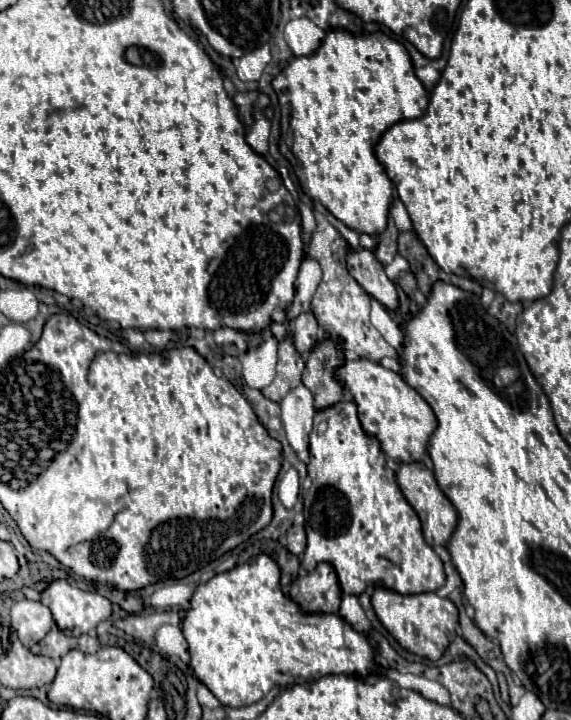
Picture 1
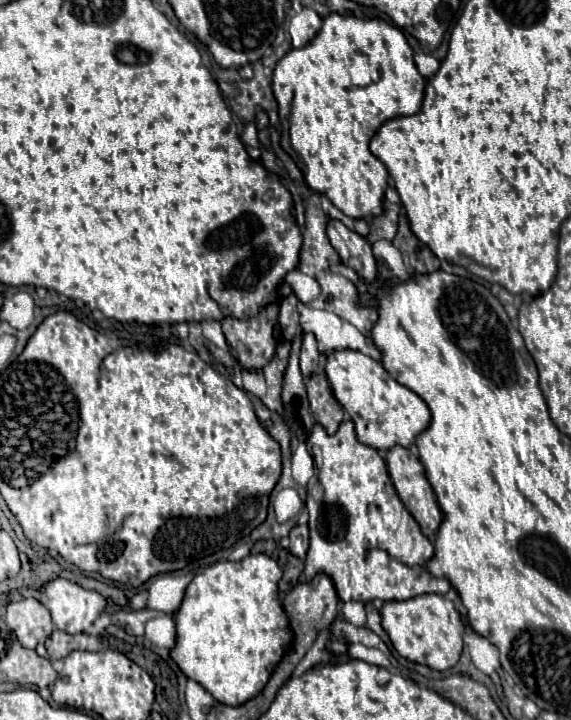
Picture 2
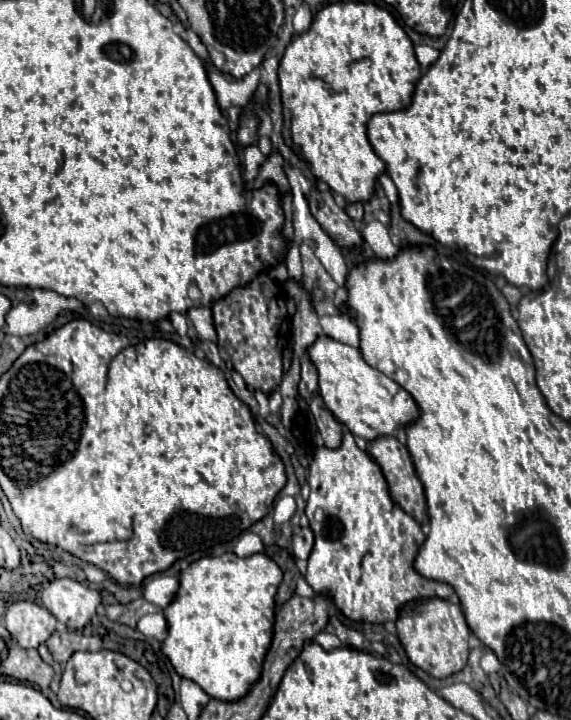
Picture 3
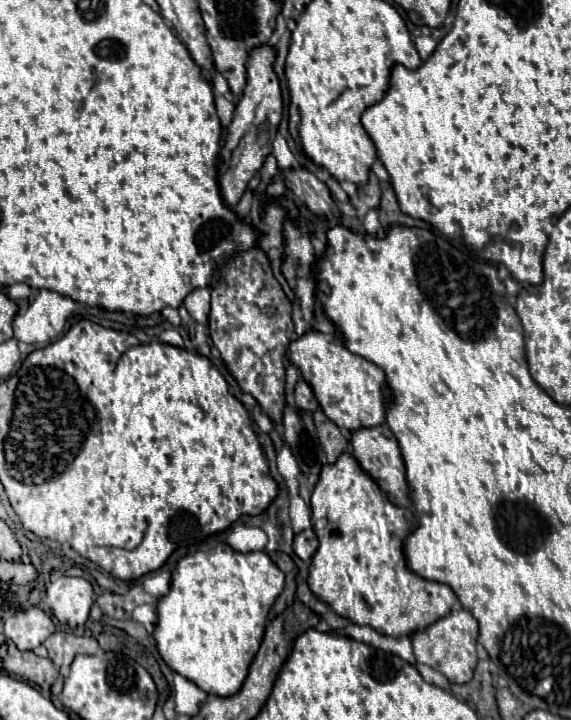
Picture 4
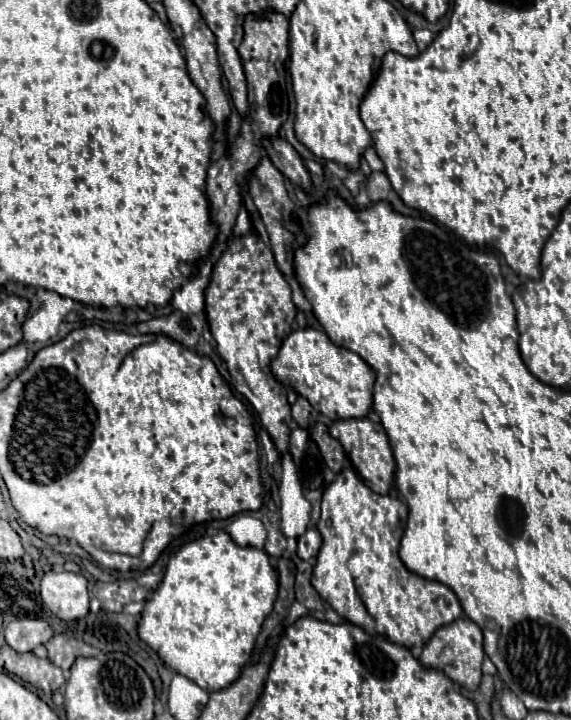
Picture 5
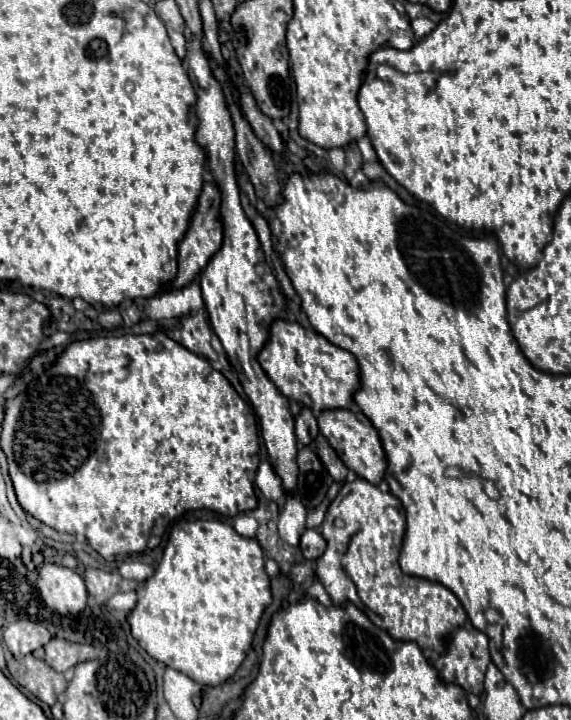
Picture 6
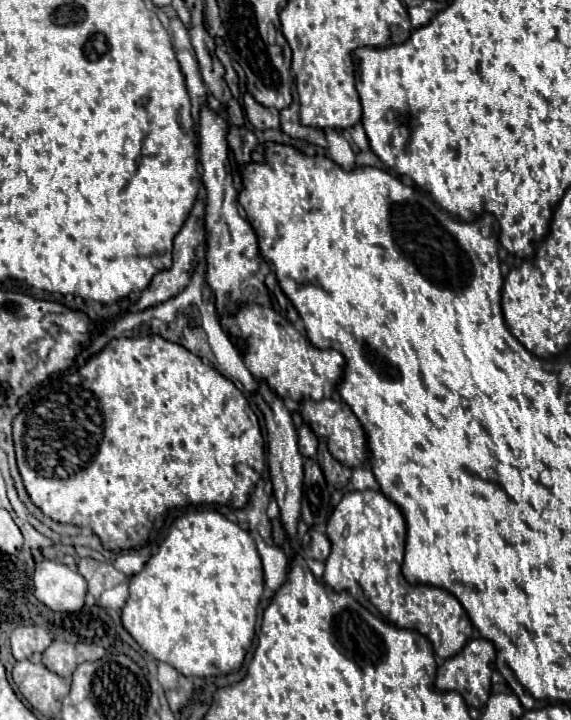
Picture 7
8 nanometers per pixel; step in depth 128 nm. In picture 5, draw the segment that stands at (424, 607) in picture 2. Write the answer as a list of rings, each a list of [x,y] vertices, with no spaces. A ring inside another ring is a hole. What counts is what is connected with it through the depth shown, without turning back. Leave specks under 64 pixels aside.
[[[466,616],[454,620],[448,626],[438,628],[432,634],[430,642],[424,644],[424,650],[420,654],[420,662],[426,668],[442,670],[450,680],[454,680],[456,684],[460,684],[460,686],[464,686],[468,690],[476,690],[476,686],[480,684],[480,678],[482,678],[482,658],[484,658],[482,630],[478,628],[478,624],[474,624]],[[474,646],[476,646],[476,650],[474,650]]]

